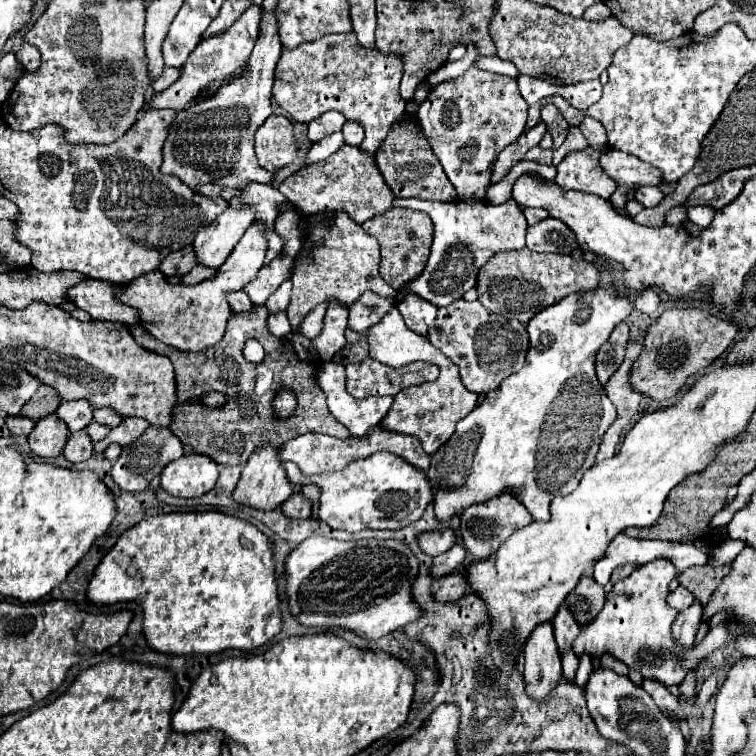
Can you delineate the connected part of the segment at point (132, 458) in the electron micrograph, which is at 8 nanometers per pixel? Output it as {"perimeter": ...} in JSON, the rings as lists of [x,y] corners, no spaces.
{"perimeter":[[[148,427],[148,431],[138,437],[132,445],[124,447],[118,461],[114,463],[110,475],[112,481],[122,489],[122,491],[144,491],[150,487],[150,481],[160,475],[160,471],[174,459],[180,459],[184,455],[184,445],[176,435],[172,435],[170,429],[158,429],[158,427]]]}

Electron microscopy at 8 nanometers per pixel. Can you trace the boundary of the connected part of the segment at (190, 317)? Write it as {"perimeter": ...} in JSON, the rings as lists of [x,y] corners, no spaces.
{"perimeter":[[[250,225],[244,237],[238,241],[230,257],[216,269],[212,277],[206,281],[186,287],[186,285],[170,285],[160,271],[150,271],[130,281],[128,285],[114,285],[118,289],[118,299],[124,303],[132,303],[140,313],[140,325],[158,341],[172,345],[180,351],[206,351],[216,345],[226,331],[226,323],[232,315],[228,305],[228,293],[242,291],[246,283],[256,279],[260,267],[264,267],[266,257],[266,237],[264,227]]]}

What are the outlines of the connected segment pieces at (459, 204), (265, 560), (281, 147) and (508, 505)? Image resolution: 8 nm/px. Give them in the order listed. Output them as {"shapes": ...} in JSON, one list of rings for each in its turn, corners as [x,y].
{"shapes":[[[[512,197],[502,205],[492,205],[488,201],[476,201],[470,205],[468,201],[454,199],[448,203],[442,201],[420,201],[420,199],[396,199],[392,207],[416,209],[430,215],[434,223],[434,239],[430,247],[430,257],[426,269],[412,281],[406,283],[394,297],[398,305],[404,295],[414,293],[436,307],[444,307],[462,299],[466,291],[476,285],[476,275],[484,263],[500,251],[514,251],[526,247],[526,229],[528,223]]],[[[218,511],[154,515],[124,531],[96,567],[86,601],[98,607],[138,603],[144,613],[142,631],[148,647],[168,655],[214,655],[226,649],[252,651],[276,637],[282,629],[268,537],[252,523]]],[[[270,115],[254,135],[256,159],[266,171],[276,171],[296,159],[298,149],[292,139],[292,123],[284,115]]],[[[500,495],[496,499],[490,499],[488,503],[482,503],[480,507],[468,507],[462,515],[462,523],[460,523],[460,533],[462,533],[462,541],[466,551],[470,551],[476,559],[488,559],[492,555],[492,551],[498,551],[498,547],[520,527],[526,527],[532,521],[530,513],[526,511],[526,507],[514,499],[512,495]]]]}

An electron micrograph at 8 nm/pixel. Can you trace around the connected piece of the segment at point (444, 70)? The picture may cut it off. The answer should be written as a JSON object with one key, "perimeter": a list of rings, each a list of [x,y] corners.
{"perimeter":[[[468,45],[468,53],[466,53],[466,57],[464,59],[460,59],[460,61],[456,61],[456,63],[452,63],[452,65],[444,65],[444,67],[440,67],[438,71],[434,71],[432,75],[428,75],[428,79],[426,79],[426,83],[428,83],[428,89],[432,91],[438,83],[444,83],[444,81],[448,81],[448,79],[456,79],[456,77],[460,77],[466,69],[470,69],[470,65],[474,63],[474,59],[478,57],[478,53],[476,53],[476,49],[472,47],[472,45]]]}

